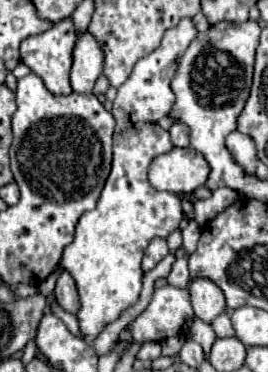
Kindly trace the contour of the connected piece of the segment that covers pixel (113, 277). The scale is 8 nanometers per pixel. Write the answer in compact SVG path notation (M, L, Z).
M189 17L165 31L161 45L137 61L131 77L117 89L113 101L113 117L117 121L113 135L113 169L105 181L97 207L79 217L75 239L65 247L61 265L71 273L79 291L79 331L85 343L95 337L119 315L137 303L141 293L141 257L153 237L167 237L183 219L181 201L167 191L155 191L147 181L147 165L155 155L173 149L167 131L157 125L157 119L171 111L175 95L171 93L171 77L175 65L195 39L197 29Z

